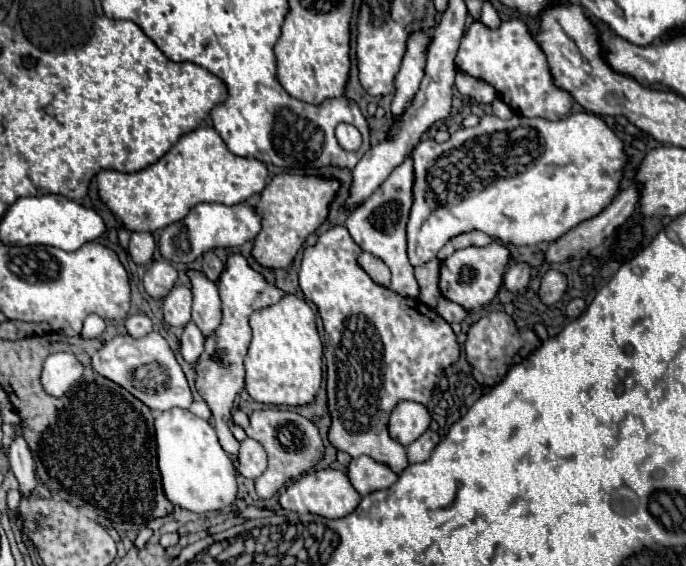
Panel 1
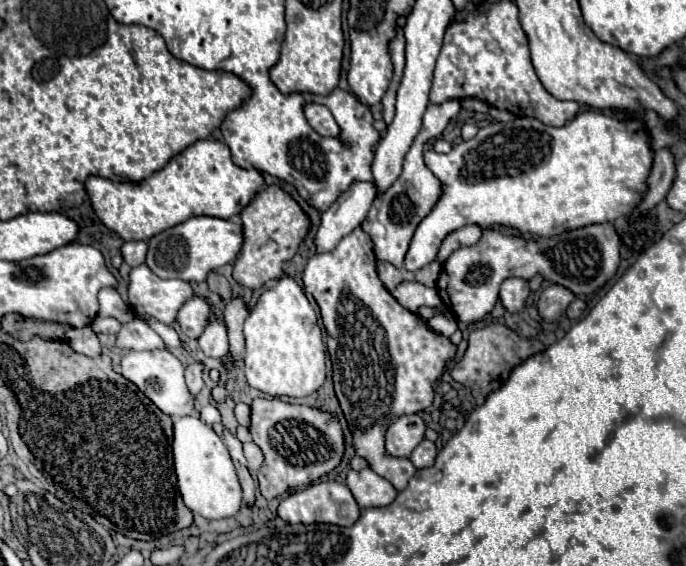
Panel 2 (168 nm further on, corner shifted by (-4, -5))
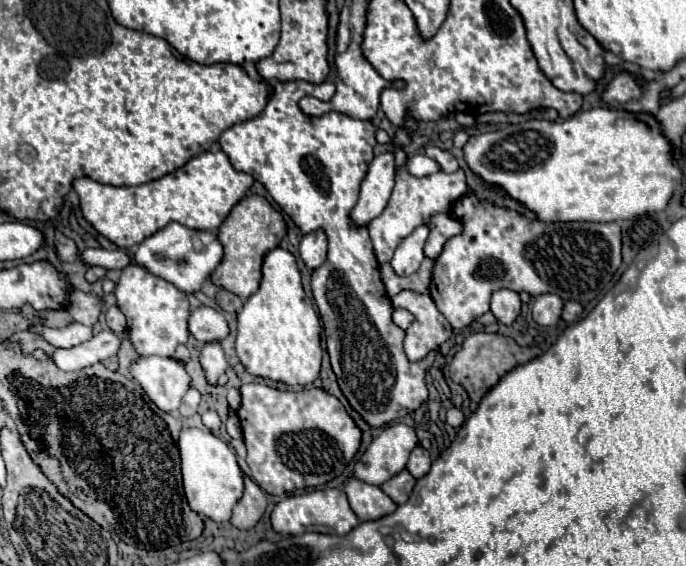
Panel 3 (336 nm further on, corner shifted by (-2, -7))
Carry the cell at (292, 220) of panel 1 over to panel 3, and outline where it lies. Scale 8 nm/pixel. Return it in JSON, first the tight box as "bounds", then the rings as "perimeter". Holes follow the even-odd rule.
{"bounds":[211,195,287,299],"perimeter":[[[263,195],[243,197],[219,227],[219,241],[223,243],[225,257],[211,277],[213,283],[227,291],[233,291],[241,299],[251,297],[259,289],[261,265],[267,251],[279,247],[285,235],[287,235],[287,223],[283,215],[277,209],[273,209],[273,205]]]}

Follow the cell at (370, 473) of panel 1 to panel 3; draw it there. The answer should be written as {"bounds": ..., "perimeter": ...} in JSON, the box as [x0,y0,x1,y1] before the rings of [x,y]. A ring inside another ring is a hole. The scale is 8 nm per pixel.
{"bounds":[345,477,397,521],"perimeter":[[[355,477],[349,479],[349,485],[345,483],[345,493],[349,495],[351,509],[355,511],[359,521],[379,519],[397,509],[395,501],[387,493],[383,493],[381,487],[363,483],[361,479],[355,479]]]}

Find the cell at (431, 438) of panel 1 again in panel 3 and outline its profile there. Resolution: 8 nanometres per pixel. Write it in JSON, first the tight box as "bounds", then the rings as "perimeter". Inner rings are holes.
{"bounds":[407,445,431,479],"perimeter":[[[417,445],[417,447],[411,451],[411,457],[409,457],[409,461],[407,461],[407,471],[409,471],[415,479],[419,479],[419,477],[427,475],[429,467],[431,467],[429,451],[423,449],[421,445]]]}

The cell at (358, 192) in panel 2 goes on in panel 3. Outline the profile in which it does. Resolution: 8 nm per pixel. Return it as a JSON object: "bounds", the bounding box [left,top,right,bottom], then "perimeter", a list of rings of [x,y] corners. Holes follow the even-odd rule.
{"bounds":[299,229,327,269],"perimeter":[[[323,229],[303,235],[299,251],[301,251],[301,259],[305,261],[305,265],[309,269],[317,269],[327,257],[327,235],[323,235]]]}

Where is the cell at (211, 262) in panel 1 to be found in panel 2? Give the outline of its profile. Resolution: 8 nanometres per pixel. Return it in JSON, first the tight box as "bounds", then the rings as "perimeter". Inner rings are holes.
{"bounds":[207,273,231,301],"perimeter":[[[211,273],[207,277],[207,285],[209,285],[209,291],[217,293],[221,299],[225,299],[225,301],[231,299],[231,287],[229,287],[229,283],[227,283],[227,279],[223,275]]]}

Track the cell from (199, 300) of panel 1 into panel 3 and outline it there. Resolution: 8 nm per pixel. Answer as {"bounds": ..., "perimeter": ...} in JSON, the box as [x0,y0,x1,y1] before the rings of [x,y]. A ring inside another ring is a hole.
{"bounds":[199,341,227,385],"perimeter":[[[219,341],[205,343],[203,349],[201,349],[199,361],[201,361],[201,367],[203,367],[203,371],[205,371],[205,375],[207,375],[207,381],[209,381],[211,385],[215,385],[215,383],[217,383],[217,377],[219,377],[221,373],[225,373],[225,369],[227,369],[225,353],[223,353],[223,347],[221,347]]]}

